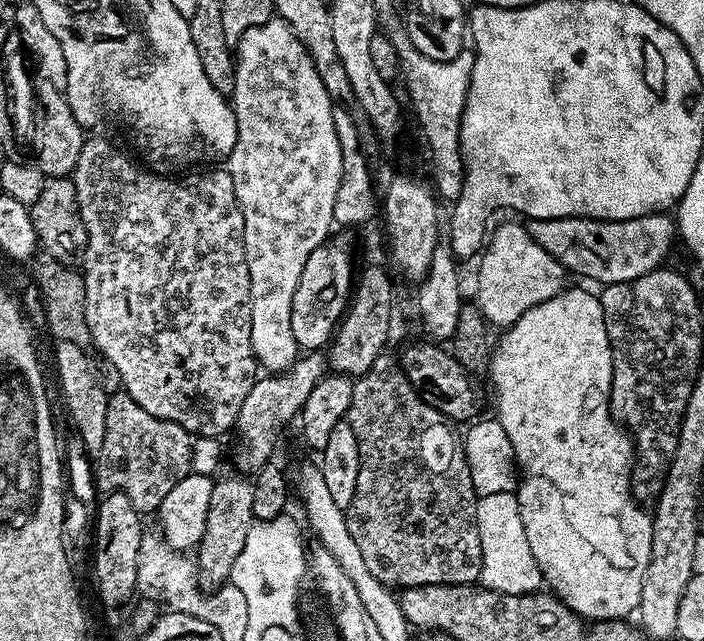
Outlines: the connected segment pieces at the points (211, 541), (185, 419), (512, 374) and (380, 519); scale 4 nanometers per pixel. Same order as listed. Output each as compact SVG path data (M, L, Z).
M240 474L235 475L221 475L213 483L206 526L202 530L200 543L194 549L196 570L201 585L208 590L219 588L220 585L231 581L234 562L238 559L238 554L242 554L242 546L246 546L246 534L250 534L250 526L256 519L252 480Z
M89 135L83 141L81 153L78 154L78 160L75 168L70 173L72 184L76 188L78 194L78 206L80 207L80 217L86 226L86 234L88 235L88 245L84 251L82 261L82 275L84 277L84 285L86 286L86 322L90 326L90 334L92 335L92 344L97 348L106 359L112 363L114 371L120 375L123 391L130 394L130 398L134 398L134 402L138 402L138 406L142 406L142 410L146 410L150 414L154 414L163 420L169 420L175 424L181 424L187 432L191 432L193 437L214 436L223 437L223 432L231 433L236 426L238 418L238 410L242 410L242 402L246 402L246 394L250 394L250 390L254 386L254 382L258 378L258 365L256 357L252 355L252 343L250 342L250 322L252 321L252 303L250 302L250 270L246 266L246 250L244 249L244 219L242 218L242 210L238 206L238 198L234 194L234 182L232 175L226 170L220 172L208 172L205 176L196 176L193 180L171 180L168 176L155 176L152 172L147 172L144 168L139 168L130 157L124 152L119 152L110 141L104 136Z
M565 287L564 291L558 293L554 298L550 298L546 302L542 302L538 306L534 306L530 310L526 310L522 321L522 329L524 328L524 348L520 348L517 352L508 352L504 356L504 409L498 413L498 419L502 430L506 430L506 438L510 442L510 446L514 446L514 454L516 455L516 466L519 472L518 491L515 493L520 503L522 524L525 526L526 539L530 544L531 553L537 559L538 566L543 572L543 579L548 584L552 583L551 589L560 597L562 597L569 608L581 618L587 618L590 622L598 620L622 620L632 615L640 607L640 599L642 598L642 578L646 578L646 566L650 566L650 546L652 545L652 517L646 511L643 512L641 505L635 496L632 495L632 461L634 459L634 449L632 447L632 437L621 425L616 423L616 419L612 416L612 411L608 408L608 399L610 398L610 390L612 389L612 347L608 341L606 334L606 322L602 314L602 306L600 305L600 297L594 291L587 292L584 288Z
M385 354L374 358L374 366L365 376L355 377L350 398L350 410L346 417L349 426L354 430L354 438L358 438L358 486L354 490L354 498L346 509L348 529L353 536L354 542L358 542L358 550L362 550L362 558L366 561L366 567L370 574L378 578L387 588L403 590L422 586L423 584L474 584L480 579L482 570L482 545L479 538L478 522L476 521L476 485L470 478L470 466L466 455L465 445L456 437L456 432L451 423L434 406L430 406L414 390L414 386L406 378L401 370L397 357Z

